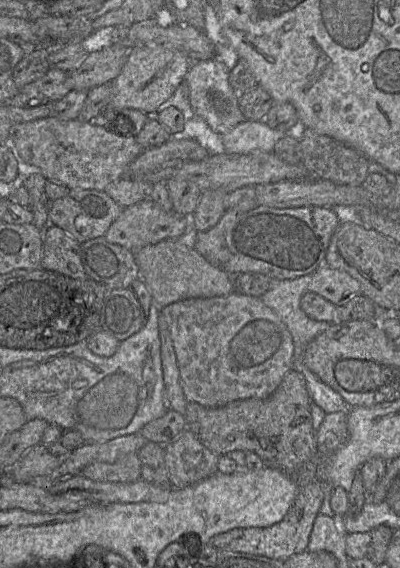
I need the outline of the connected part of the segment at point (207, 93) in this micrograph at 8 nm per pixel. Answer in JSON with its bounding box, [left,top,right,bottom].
[183,59,245,135]

